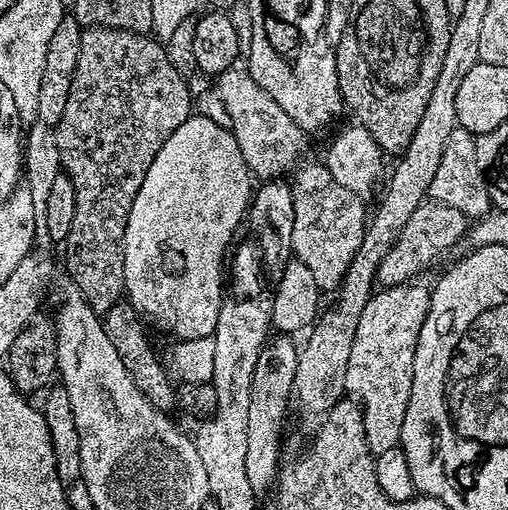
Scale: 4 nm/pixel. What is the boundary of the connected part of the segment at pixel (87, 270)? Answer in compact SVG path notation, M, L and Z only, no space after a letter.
M84 28L82 31L82 42L78 46L78 66L74 66L74 78L70 82L70 98L66 98L66 110L62 113L62 118L55 124L54 131L57 138L58 153L61 154L61 166L63 175L74 182L74 194L78 198L78 203L74 209L74 226L70 226L70 234L62 241L64 248L64 268L72 275L72 280L76 283L75 291L82 299L92 307L97 314L105 314L112 306L122 300L125 295L124 290L124 231L126 222L130 214L130 206L142 186L142 178L146 178L146 170L154 162L158 150L186 122L188 117L193 115L192 92L188 89L189 81L178 70L174 70L174 62L166 54L164 44L159 39L142 32L130 32L127 28Z

